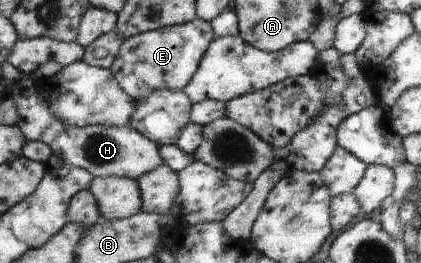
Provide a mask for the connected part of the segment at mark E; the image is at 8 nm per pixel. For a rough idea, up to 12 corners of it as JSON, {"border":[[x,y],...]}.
{"border":[[191,23],[125,40],[111,69],[136,101],[183,90],[214,37]]}

